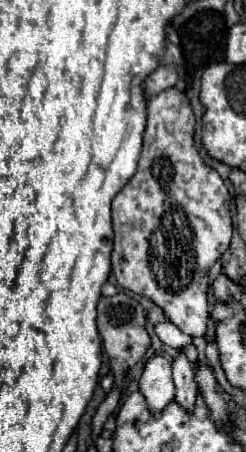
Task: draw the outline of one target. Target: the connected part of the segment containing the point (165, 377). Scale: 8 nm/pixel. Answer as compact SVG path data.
M157 354L145 362L145 368L139 380L139 390L147 398L149 410L153 414L159 414L169 402L173 402L175 388L171 378L171 362L165 356Z

